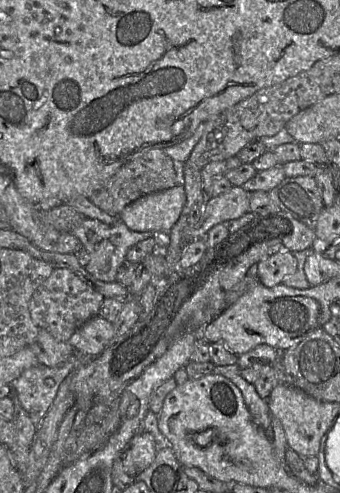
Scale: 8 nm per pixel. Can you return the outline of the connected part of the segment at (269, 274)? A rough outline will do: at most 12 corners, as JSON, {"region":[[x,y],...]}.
{"region":[[292,252],[260,261],[258,281],[272,288],[296,272]]}

